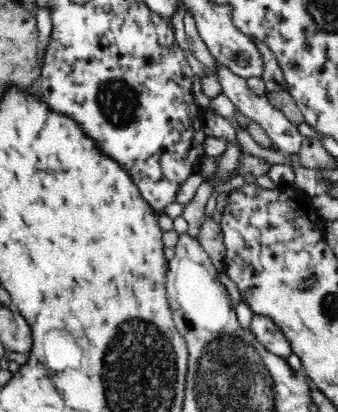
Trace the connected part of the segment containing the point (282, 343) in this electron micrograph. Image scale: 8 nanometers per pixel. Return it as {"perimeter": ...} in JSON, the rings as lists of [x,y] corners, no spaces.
{"perimeter":[[[254,316],[252,324],[250,324],[250,332],[256,338],[256,342],[262,344],[268,352],[272,352],[280,358],[292,356],[288,340],[282,336],[282,332],[276,328],[276,324],[272,320],[268,320],[264,316]]]}

